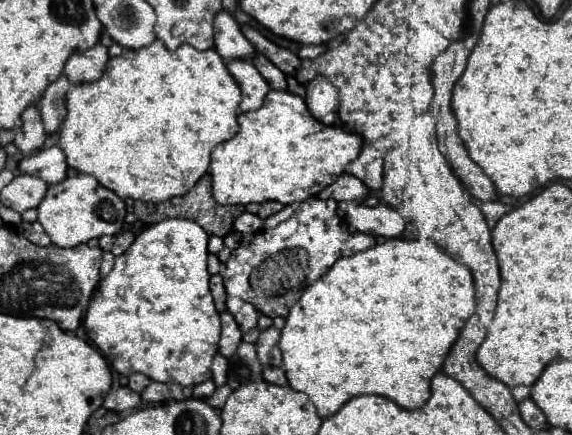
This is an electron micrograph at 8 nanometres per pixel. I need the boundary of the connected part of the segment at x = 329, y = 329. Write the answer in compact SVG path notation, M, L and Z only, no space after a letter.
M391 238L391 240L385 240L381 244L373 244L371 248L363 250L363 252L339 258L317 282L313 282L303 292L301 300L291 306L289 316L285 318L285 326L281 330L281 340L279 340L279 348L283 352L283 368L285 368L289 386L299 390L299 392L305 392L313 400L313 404L317 406L317 412L321 418L333 416L345 402L349 402L351 398L361 396L361 394L385 396L385 398L391 398L393 402L397 402L401 408L417 410L429 398L431 378L441 370L443 360L445 360L451 344L457 340L461 326L465 326L465 322L473 314L475 314L475 298L473 298L471 272L459 260L455 260L451 254L441 250L441 246L437 246L433 242L427 244L421 240L403 240L403 238Z

